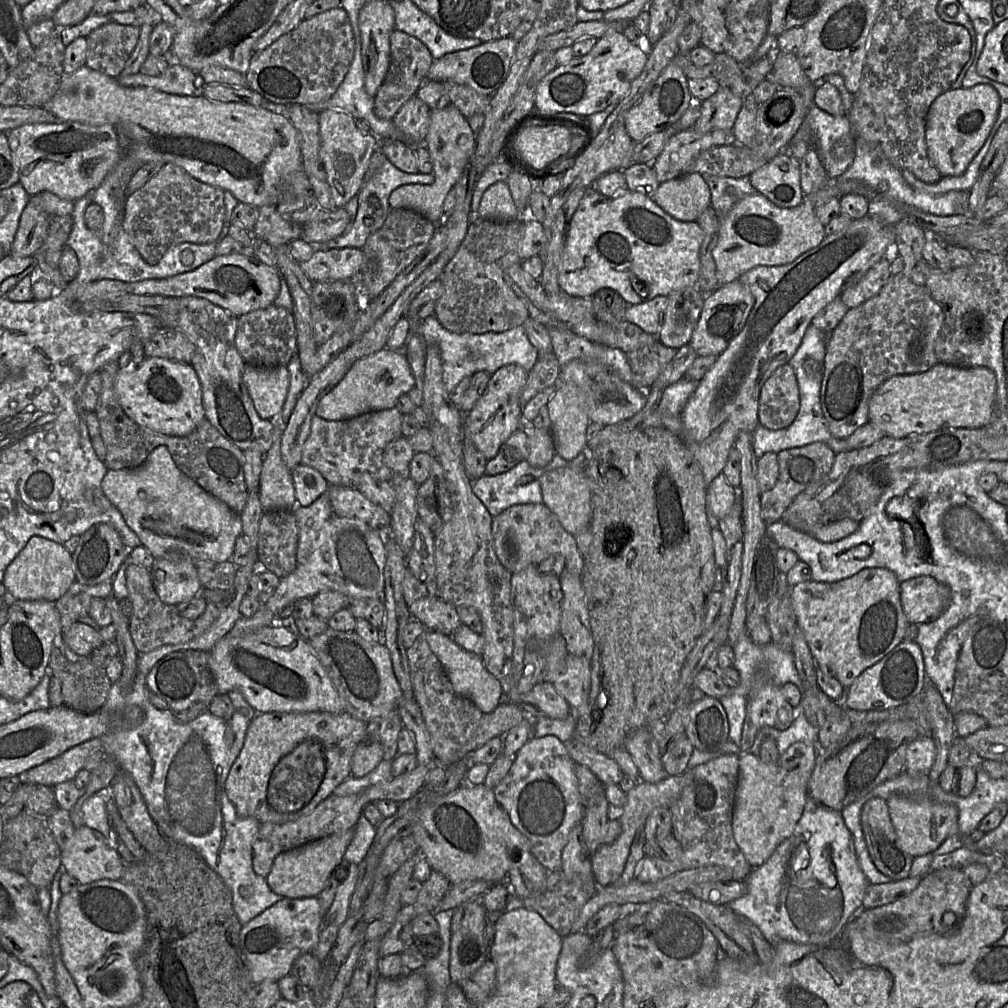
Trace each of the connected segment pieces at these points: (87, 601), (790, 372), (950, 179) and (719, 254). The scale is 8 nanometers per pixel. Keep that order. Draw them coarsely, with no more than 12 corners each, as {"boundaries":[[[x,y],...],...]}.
{"boundaries":[[[112,579],[74,582],[55,602],[62,631],[89,616],[94,598],[113,595]],[[778,367],[761,388],[759,424],[790,426],[800,407],[795,372]],[[991,131],[966,171],[942,176],[935,184],[918,180],[902,170],[914,190],[932,196],[967,191],[974,186],[980,165],[996,131]],[[806,195],[780,208],[746,196],[720,218],[720,286],[789,264],[825,226]]]}

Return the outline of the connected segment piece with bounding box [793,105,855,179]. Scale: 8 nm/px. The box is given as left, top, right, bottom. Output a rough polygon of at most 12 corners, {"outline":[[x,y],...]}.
{"outline":[[813,105],[793,139],[816,149],[828,177],[850,167],[855,152],[837,159],[832,145],[850,133],[846,115]]}

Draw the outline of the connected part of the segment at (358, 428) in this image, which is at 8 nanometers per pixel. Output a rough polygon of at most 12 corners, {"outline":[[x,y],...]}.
{"outline":[[397,407],[351,419],[314,415],[301,462],[332,486],[368,472],[383,462],[403,435]]}

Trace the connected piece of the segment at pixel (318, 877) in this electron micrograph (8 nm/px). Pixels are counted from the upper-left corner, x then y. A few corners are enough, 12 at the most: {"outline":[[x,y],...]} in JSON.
{"outline":[[353,830],[280,853],[265,878],[283,898],[318,897]]}

